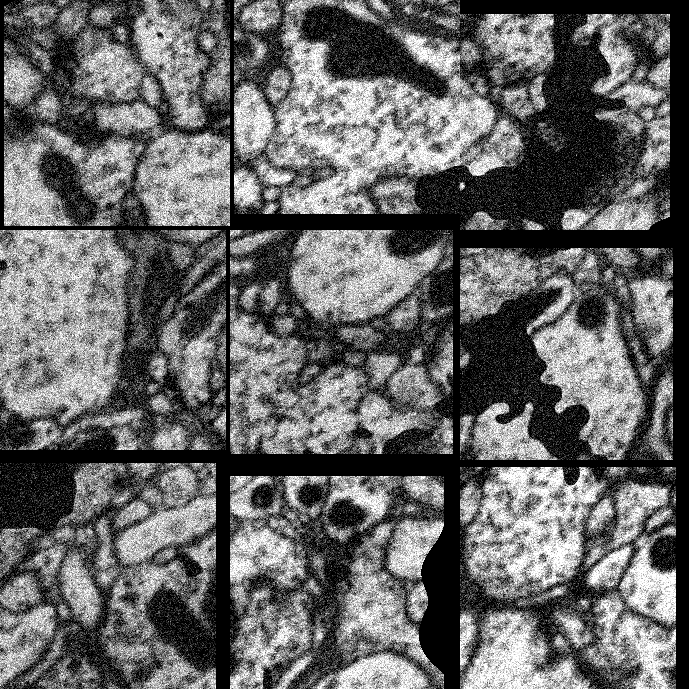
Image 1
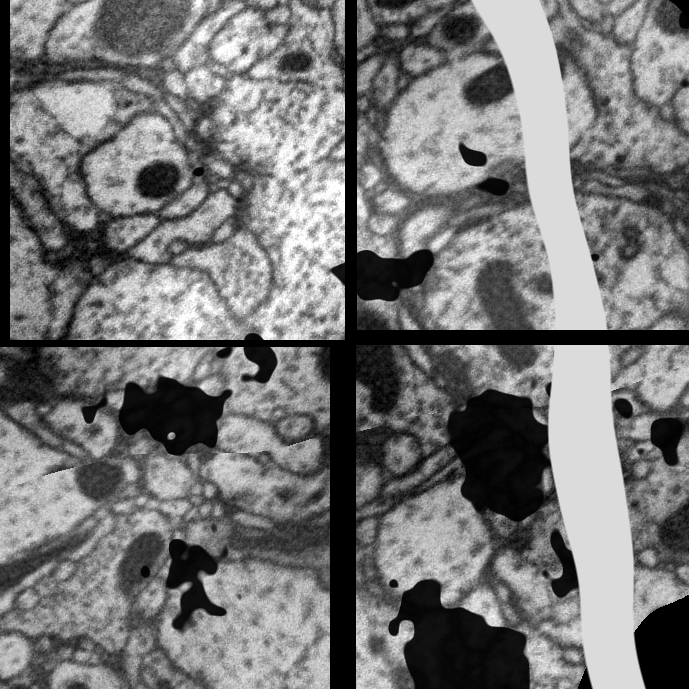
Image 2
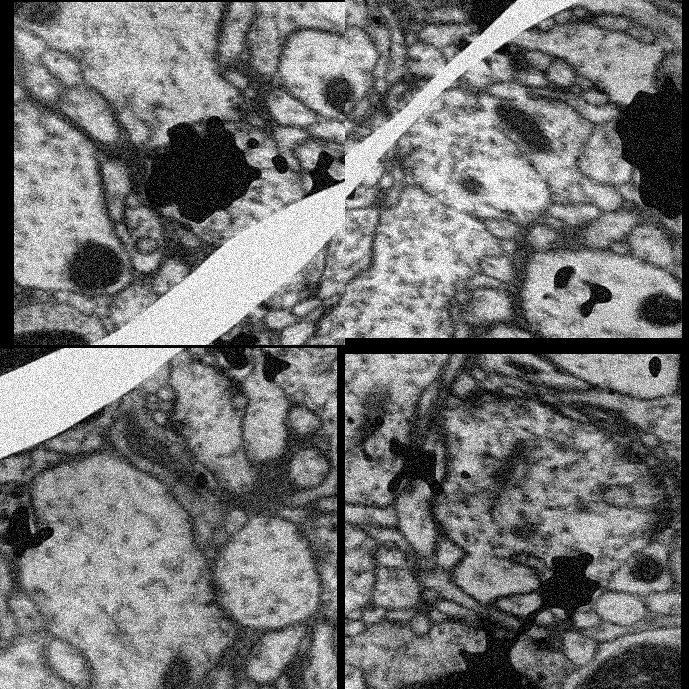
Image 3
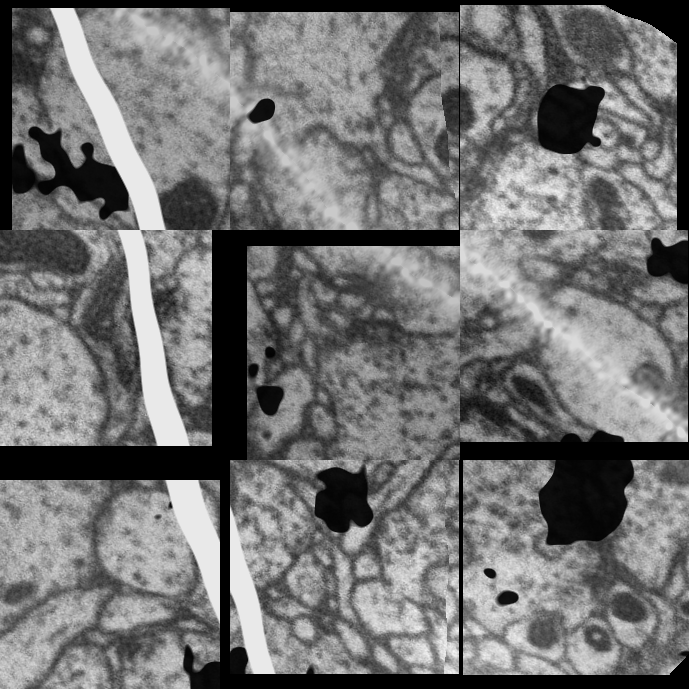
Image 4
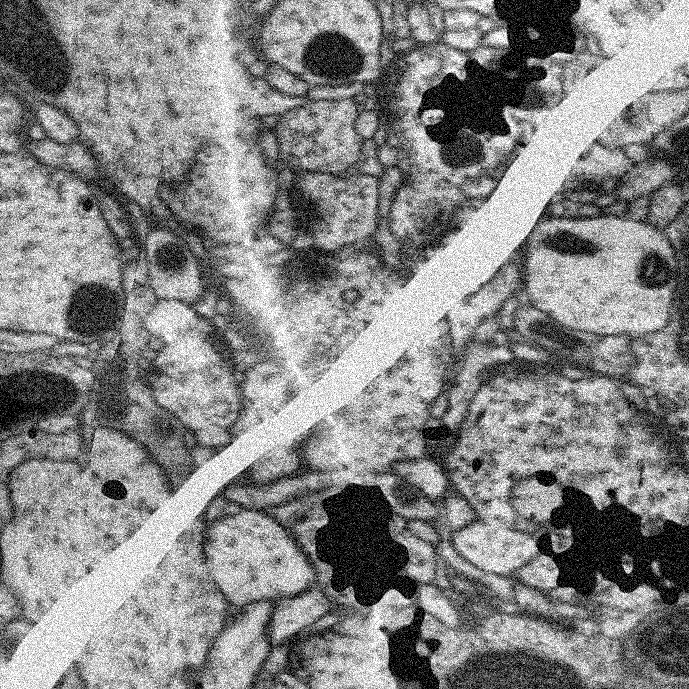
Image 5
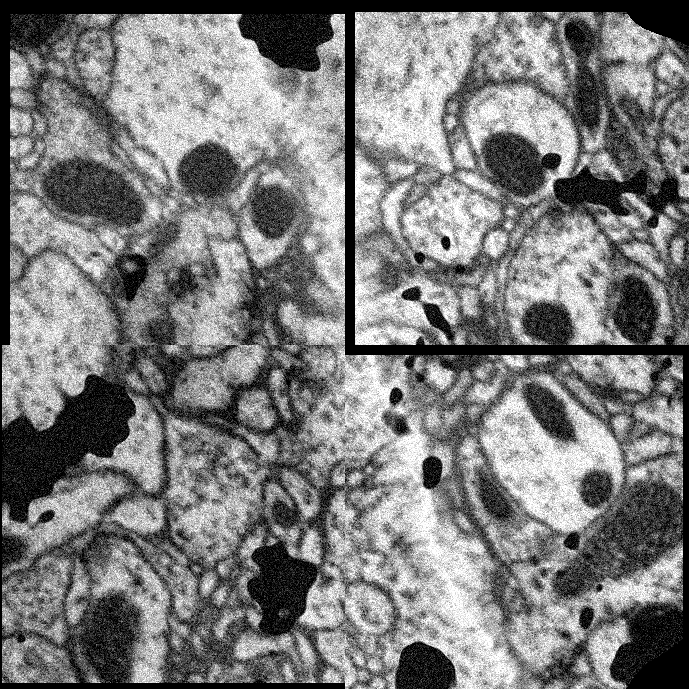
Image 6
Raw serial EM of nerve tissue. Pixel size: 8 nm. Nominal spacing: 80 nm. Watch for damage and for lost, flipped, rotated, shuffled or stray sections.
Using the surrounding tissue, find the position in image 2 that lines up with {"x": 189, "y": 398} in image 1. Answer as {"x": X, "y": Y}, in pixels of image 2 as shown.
{"x": 217, "y": 473}

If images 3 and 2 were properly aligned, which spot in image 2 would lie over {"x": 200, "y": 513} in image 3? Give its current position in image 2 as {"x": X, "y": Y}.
{"x": 303, "y": 559}

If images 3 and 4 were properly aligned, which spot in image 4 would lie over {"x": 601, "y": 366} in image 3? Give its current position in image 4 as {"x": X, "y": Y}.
{"x": 599, "y": 407}

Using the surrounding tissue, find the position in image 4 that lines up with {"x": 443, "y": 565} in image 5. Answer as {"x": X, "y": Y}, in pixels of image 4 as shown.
{"x": 327, "y": 600}

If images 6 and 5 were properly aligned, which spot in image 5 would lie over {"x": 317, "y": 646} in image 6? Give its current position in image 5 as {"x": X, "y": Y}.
{"x": 528, "y": 582}

